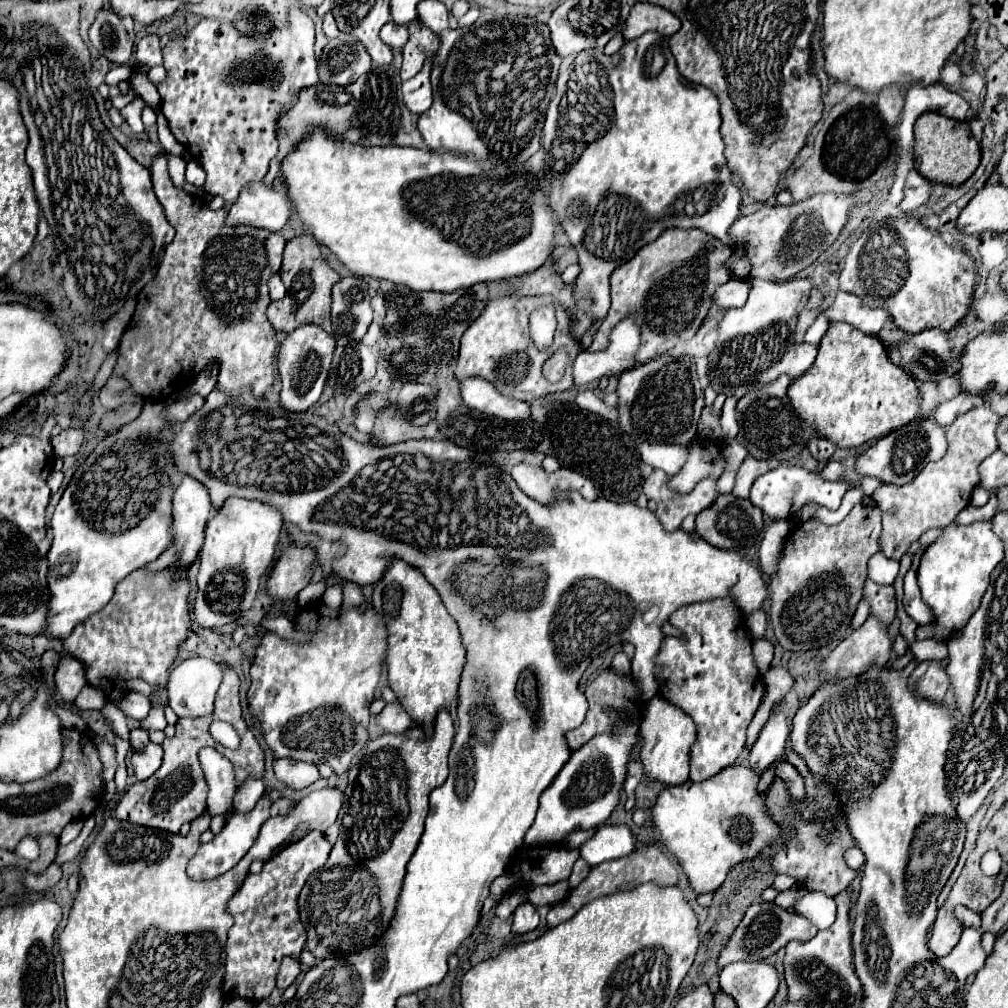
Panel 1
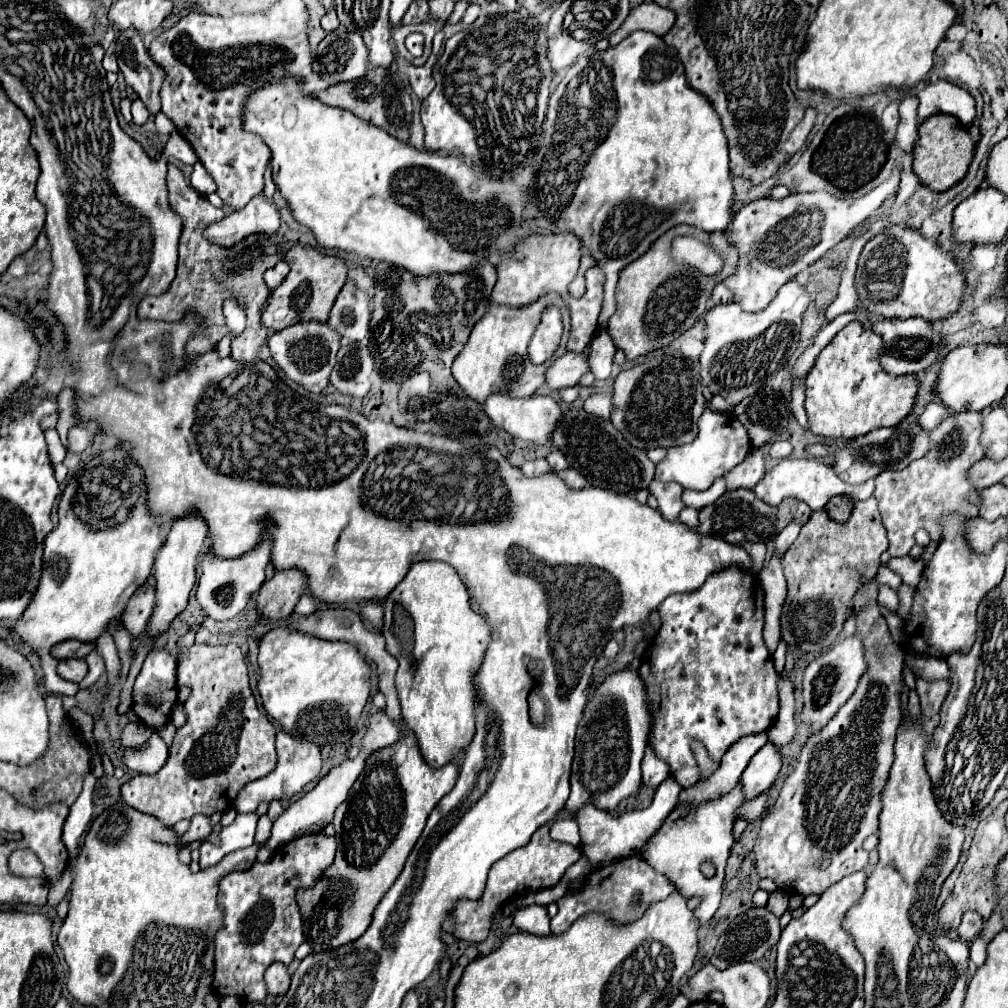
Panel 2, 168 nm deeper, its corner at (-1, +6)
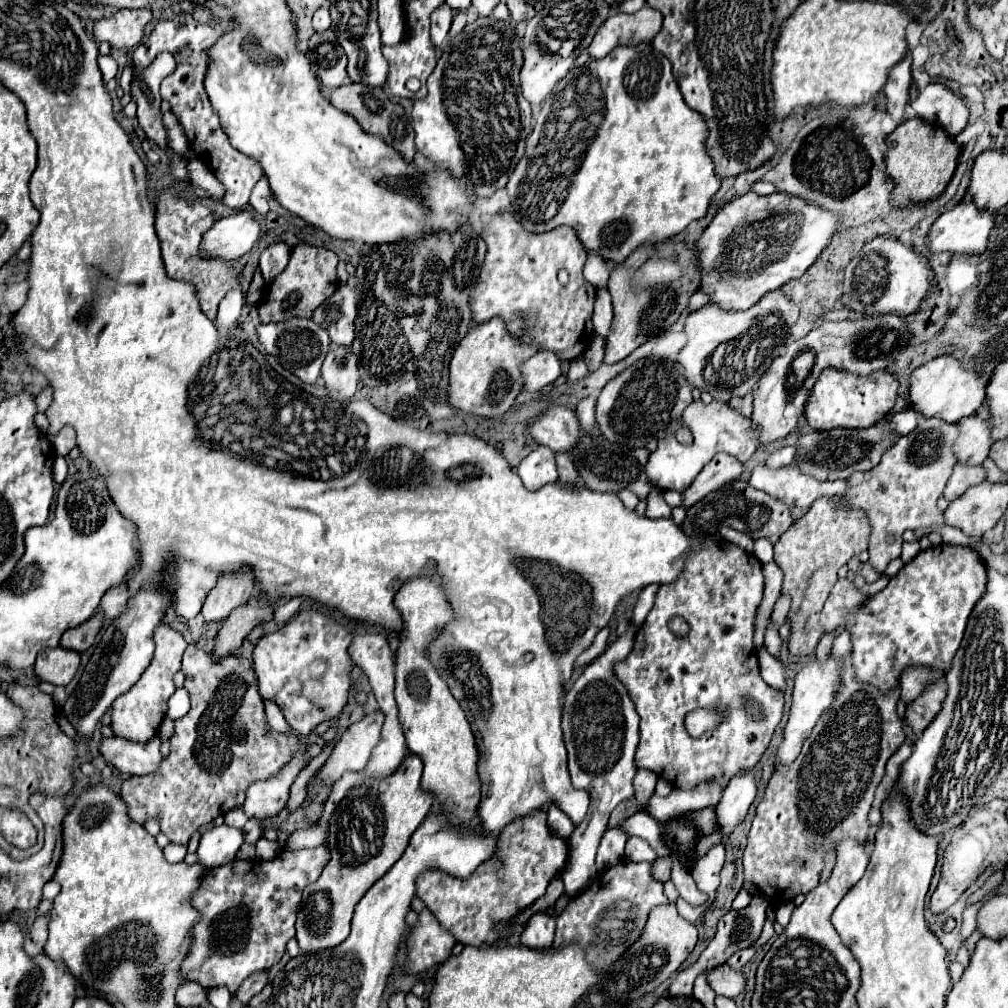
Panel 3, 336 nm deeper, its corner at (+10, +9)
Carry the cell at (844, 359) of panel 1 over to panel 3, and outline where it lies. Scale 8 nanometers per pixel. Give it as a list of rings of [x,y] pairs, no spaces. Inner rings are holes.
[[[825,369],[811,391],[805,417],[813,429],[821,431],[835,427],[849,427],[849,429],[871,427],[891,411],[897,399],[897,389],[899,383],[887,371],[877,371],[877,375],[859,377],[847,371]]]

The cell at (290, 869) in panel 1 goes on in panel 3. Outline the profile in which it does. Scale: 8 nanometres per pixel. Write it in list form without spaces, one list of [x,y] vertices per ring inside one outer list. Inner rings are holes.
[[[321,845],[315,849],[299,849],[299,851],[283,849],[271,861],[235,859],[225,865],[207,869],[199,885],[199,891],[193,897],[189,897],[189,905],[193,905],[201,913],[201,919],[193,927],[193,937],[191,937],[187,955],[181,963],[181,973],[189,981],[195,981],[205,989],[227,985],[229,991],[235,993],[237,987],[243,983],[243,979],[275,965],[283,957],[287,941],[295,937],[295,919],[297,919],[297,909],[303,899],[303,889],[309,883],[317,881],[327,859],[329,859],[327,847]]]

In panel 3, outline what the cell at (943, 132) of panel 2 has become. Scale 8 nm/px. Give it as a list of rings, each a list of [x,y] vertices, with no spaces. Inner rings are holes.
[[[919,117],[903,121],[891,135],[887,135],[891,147],[885,151],[887,175],[893,179],[895,187],[891,191],[893,207],[907,207],[909,203],[925,203],[937,199],[949,185],[959,157],[957,143],[937,125],[929,125]]]

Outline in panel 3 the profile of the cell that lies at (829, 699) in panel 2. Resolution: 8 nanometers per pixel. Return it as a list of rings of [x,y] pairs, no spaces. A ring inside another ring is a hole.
[[[829,657],[825,663],[819,661],[811,661],[807,663],[795,677],[795,689],[793,689],[793,705],[789,711],[789,719],[785,725],[785,737],[781,741],[781,745],[777,747],[775,753],[775,767],[777,765],[789,765],[797,759],[801,745],[805,743],[805,737],[809,737],[811,729],[815,727],[817,719],[821,717],[821,713],[833,703],[837,687],[839,687],[839,665]]]

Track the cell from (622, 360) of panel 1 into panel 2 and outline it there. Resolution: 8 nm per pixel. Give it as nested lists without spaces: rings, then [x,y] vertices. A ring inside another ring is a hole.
[[[566,352],[562,358],[558,358],[546,374],[546,384],[554,390],[562,390],[568,386],[576,386],[584,374],[590,372],[588,358],[584,354]]]

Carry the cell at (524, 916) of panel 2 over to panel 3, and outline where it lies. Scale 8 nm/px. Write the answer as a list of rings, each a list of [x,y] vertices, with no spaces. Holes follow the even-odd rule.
[[[537,913],[527,923],[521,935],[521,943],[525,947],[543,951],[553,945],[553,935],[555,935],[555,917],[549,917],[547,913]]]

